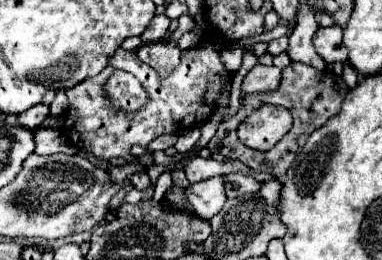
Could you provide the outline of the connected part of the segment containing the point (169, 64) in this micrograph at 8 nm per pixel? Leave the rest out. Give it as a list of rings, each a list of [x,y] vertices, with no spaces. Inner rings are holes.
[[[144,43],[136,49],[138,57],[148,63],[160,77],[170,77],[170,73],[180,65],[180,49],[178,45],[168,43]]]

